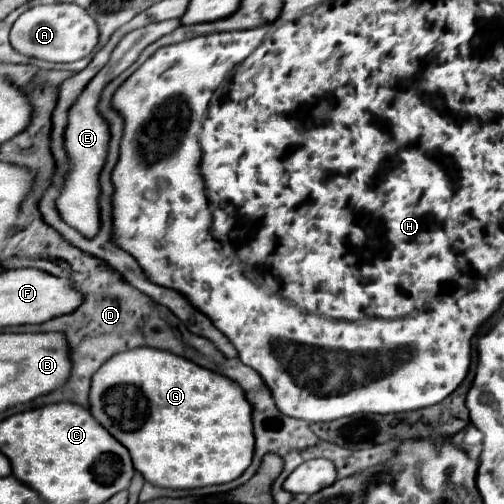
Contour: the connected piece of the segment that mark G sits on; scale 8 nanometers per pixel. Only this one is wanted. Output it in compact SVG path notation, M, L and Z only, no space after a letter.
M138 347L108 359L92 377L90 413L130 451L134 469L158 487L196 489L230 483L252 463L256 441L252 435L252 405L248 399L244 399L232 379L224 379L224 375L168 351Z

